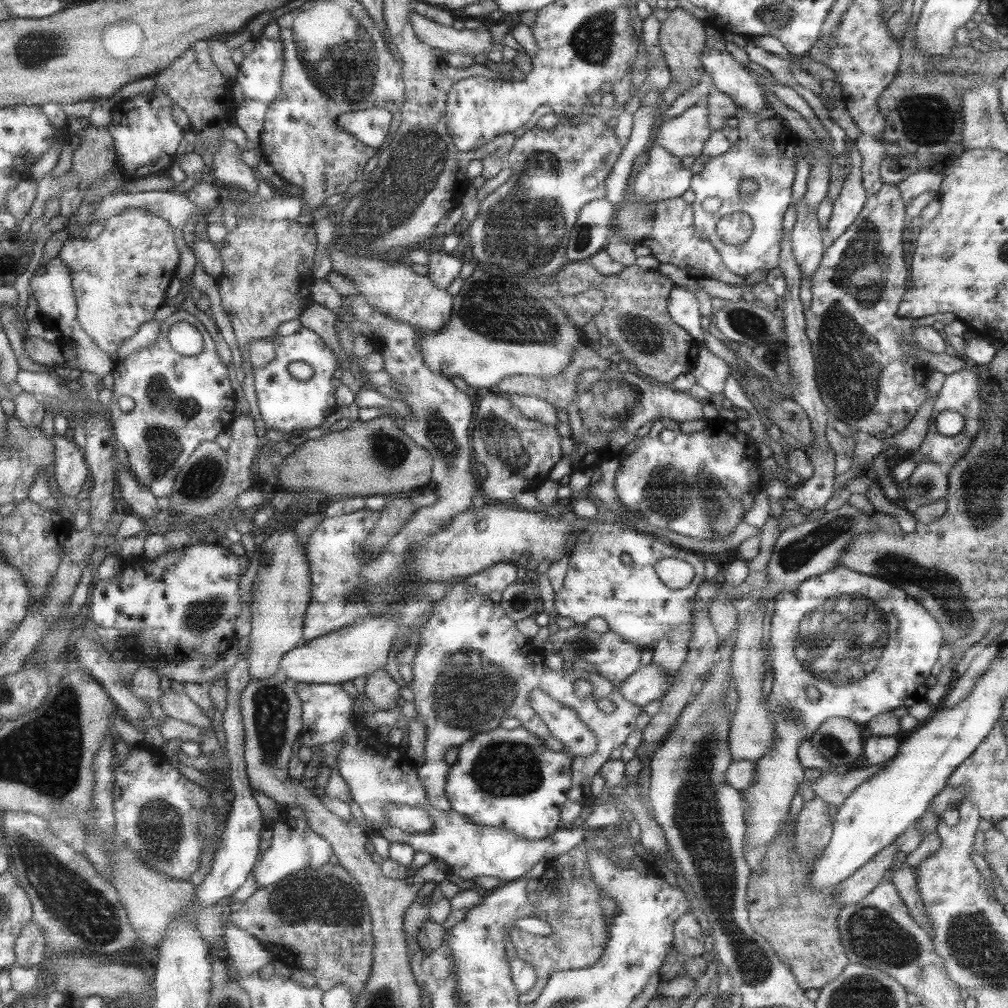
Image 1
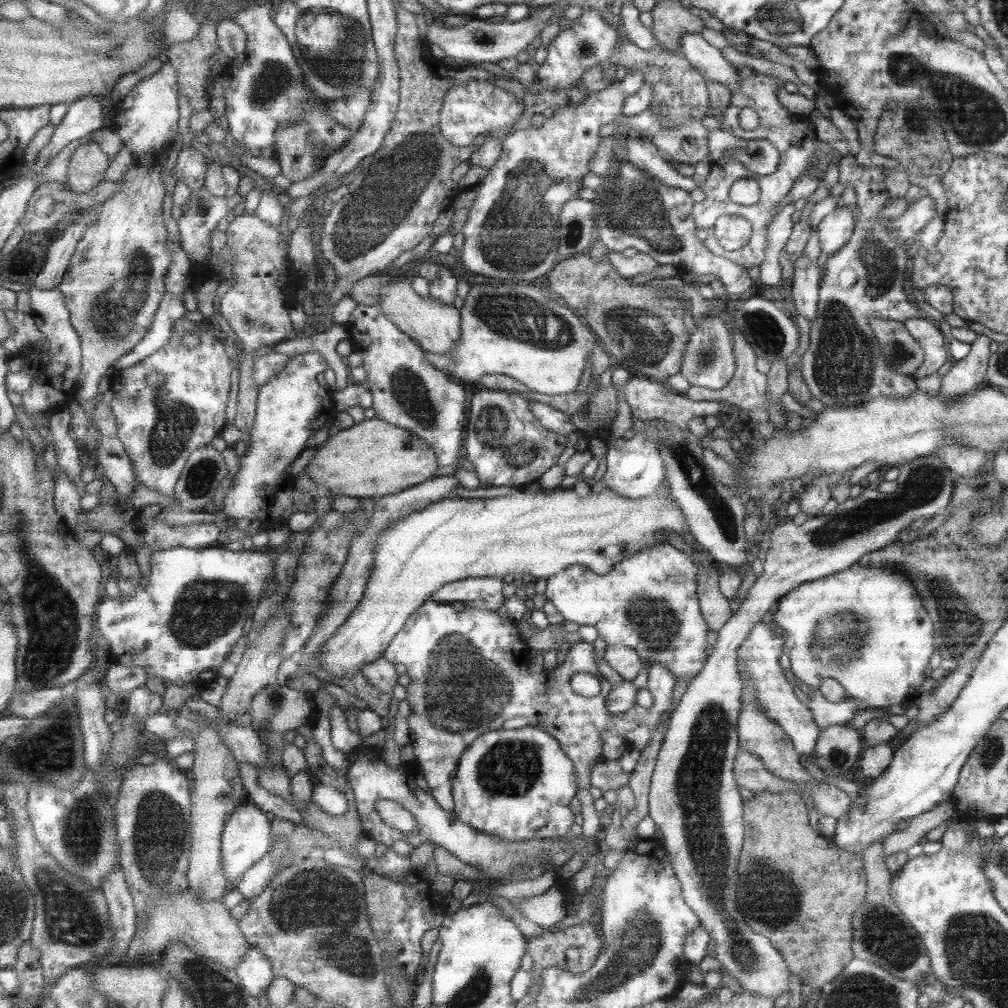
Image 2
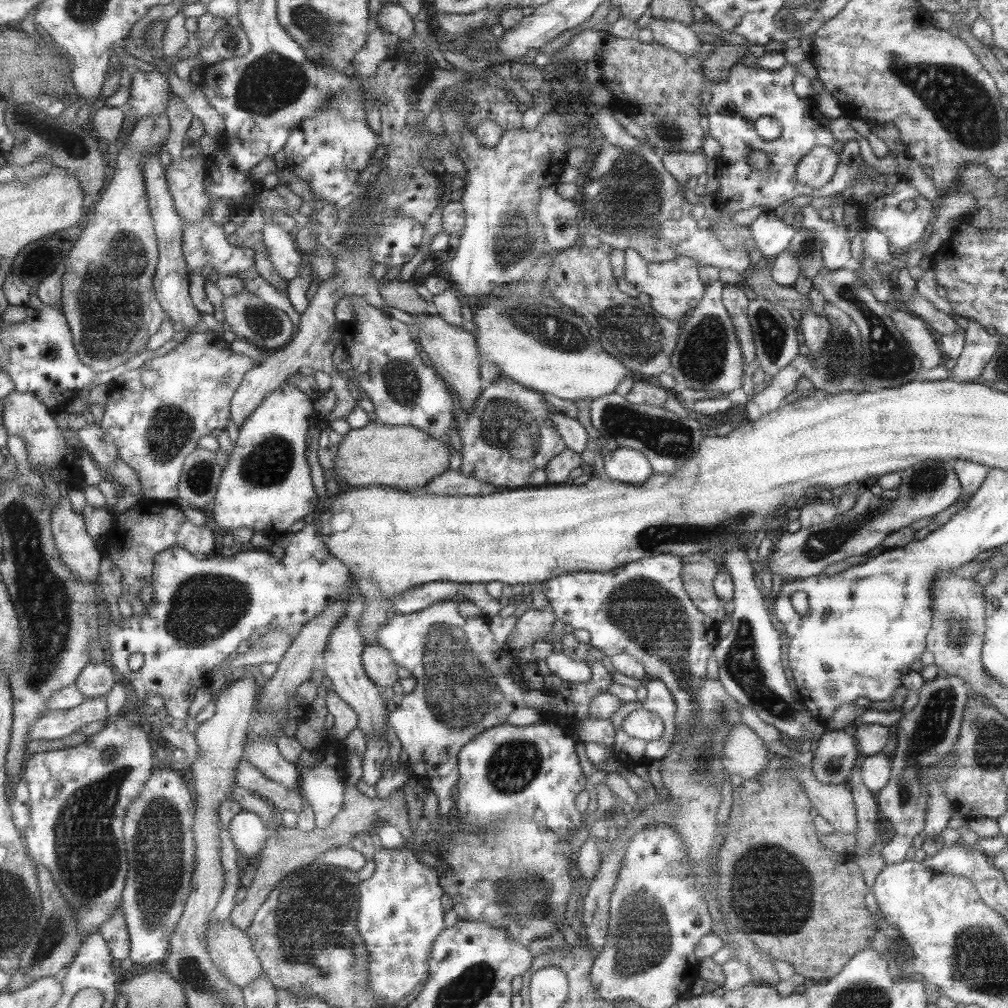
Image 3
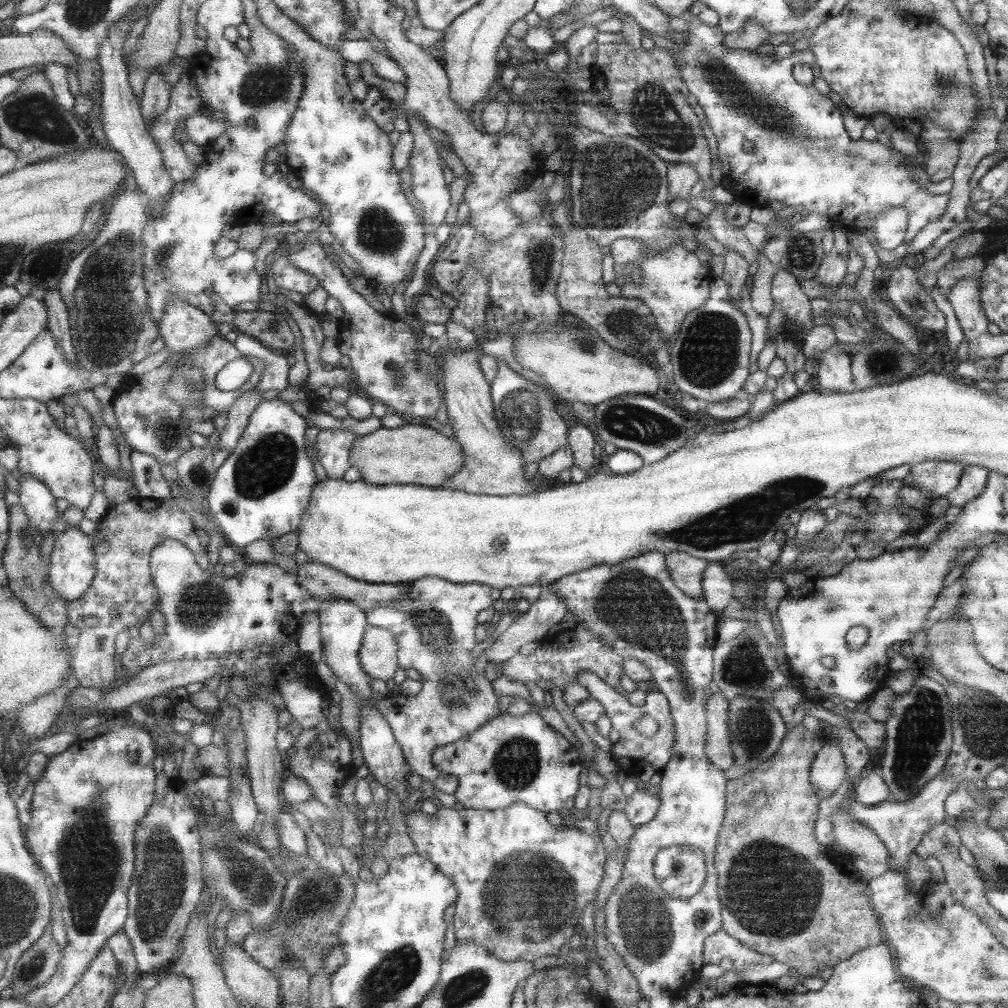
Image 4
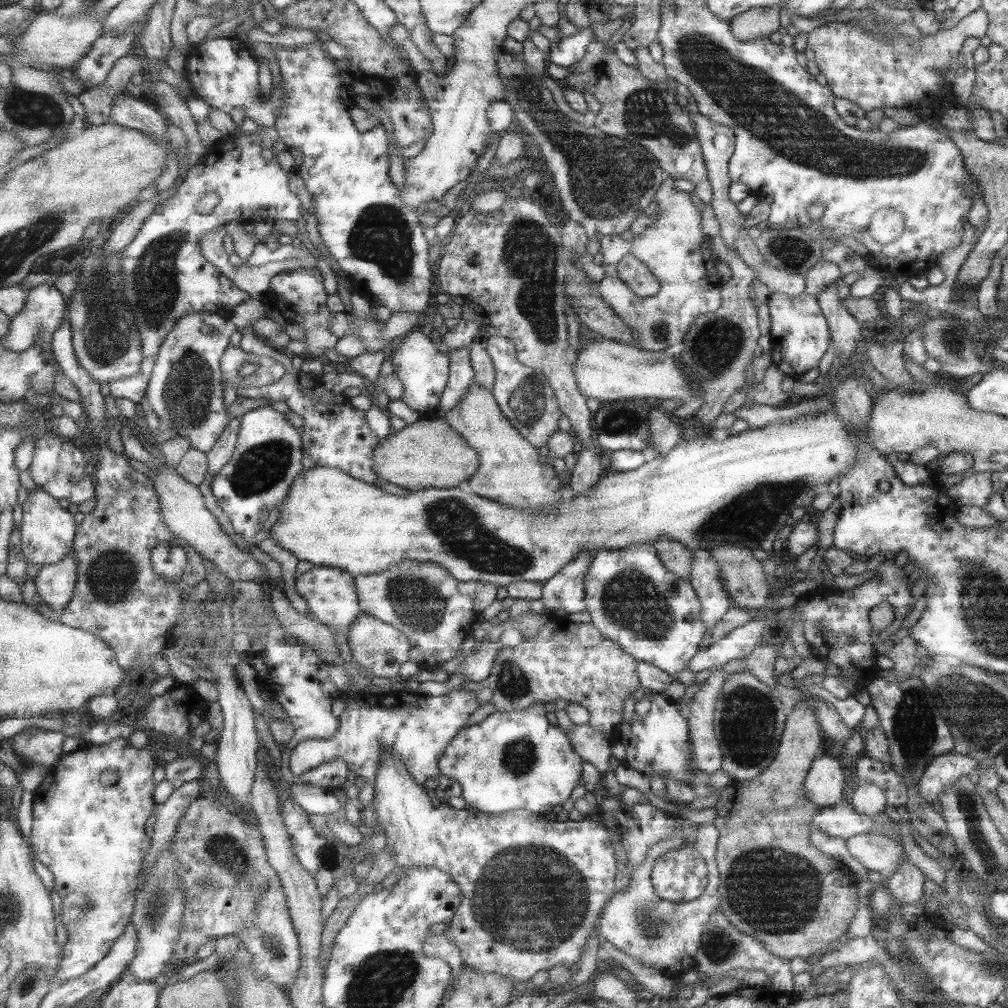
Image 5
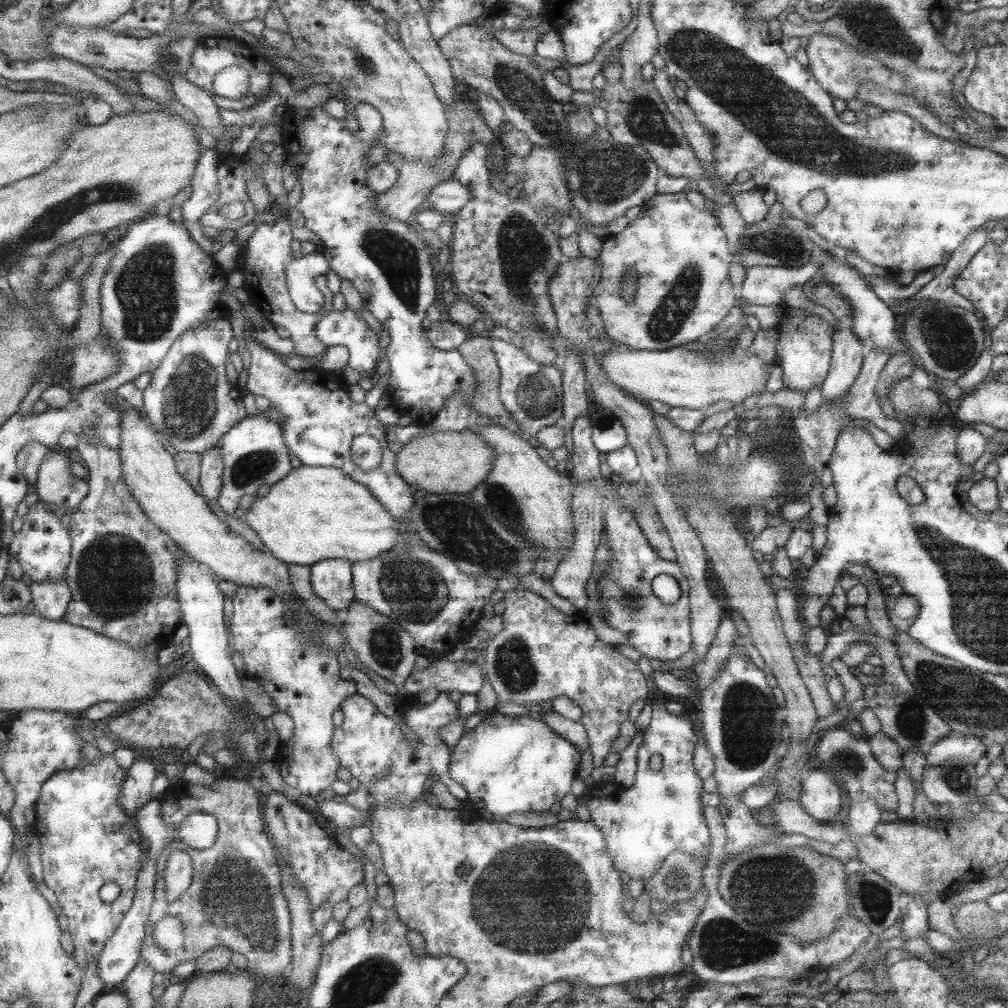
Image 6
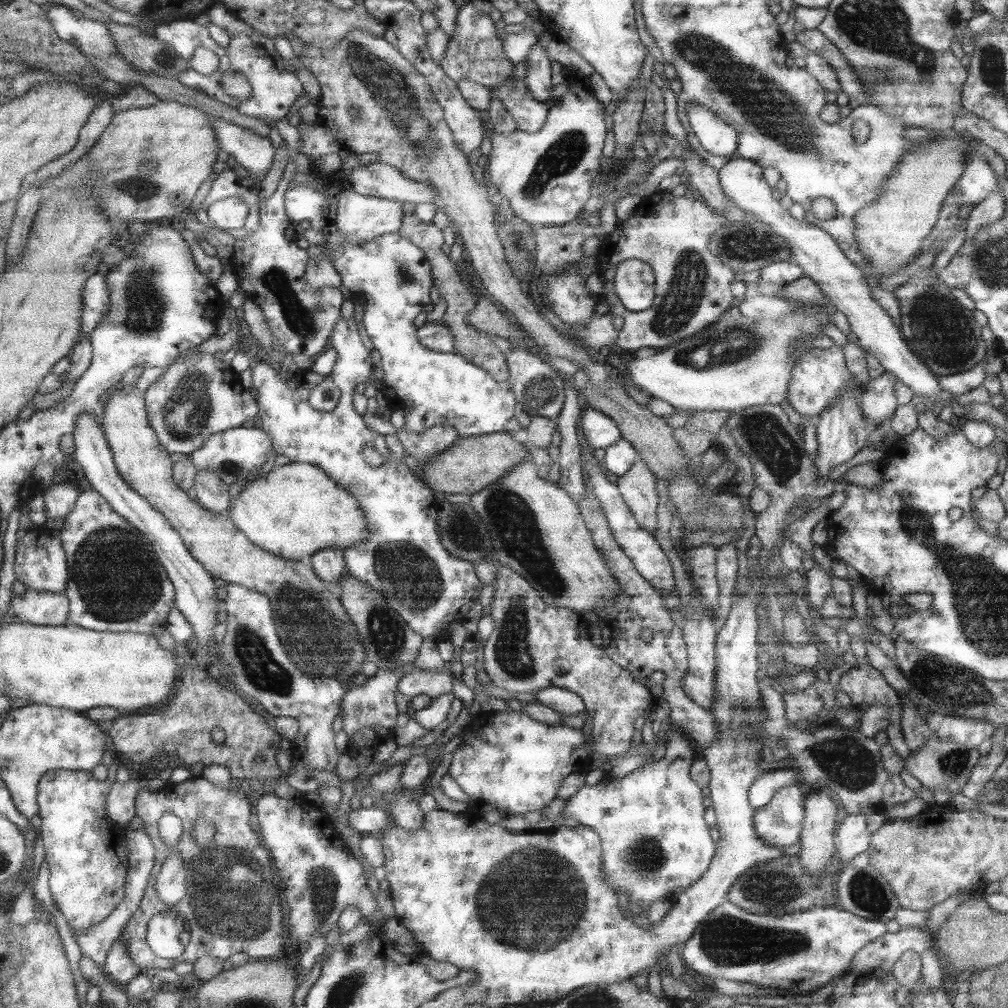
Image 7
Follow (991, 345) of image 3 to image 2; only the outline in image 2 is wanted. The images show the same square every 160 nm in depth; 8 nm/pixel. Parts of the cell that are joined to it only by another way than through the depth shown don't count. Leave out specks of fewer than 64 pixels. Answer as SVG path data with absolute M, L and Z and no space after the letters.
M977 335L969 344L969 352L940 376L939 394L945 400L957 400L985 383L984 374L988 363L990 339Z

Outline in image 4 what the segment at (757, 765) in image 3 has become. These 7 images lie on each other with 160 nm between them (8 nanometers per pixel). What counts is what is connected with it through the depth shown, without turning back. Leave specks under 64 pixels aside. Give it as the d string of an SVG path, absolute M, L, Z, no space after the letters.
M722 691L706 696L705 713L705 757L713 767L723 772L733 765L733 753L729 747L726 727L728 701Z

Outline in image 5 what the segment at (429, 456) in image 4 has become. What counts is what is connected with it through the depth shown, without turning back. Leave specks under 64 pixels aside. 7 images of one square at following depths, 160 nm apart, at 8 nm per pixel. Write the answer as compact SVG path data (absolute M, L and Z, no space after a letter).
M444 418L435 420L417 420L394 432L374 450L376 473L387 482L391 482L409 491L428 488L465 487L467 480L478 472L482 460L468 440L458 433Z

